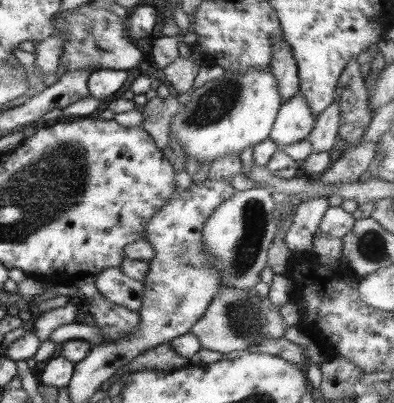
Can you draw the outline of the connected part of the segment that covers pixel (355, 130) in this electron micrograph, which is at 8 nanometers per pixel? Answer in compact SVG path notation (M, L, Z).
M351 58L336 82L332 98L332 105L336 105L340 111L336 139L342 140L346 148L360 141L371 119L367 106L367 89L359 69L355 58Z

